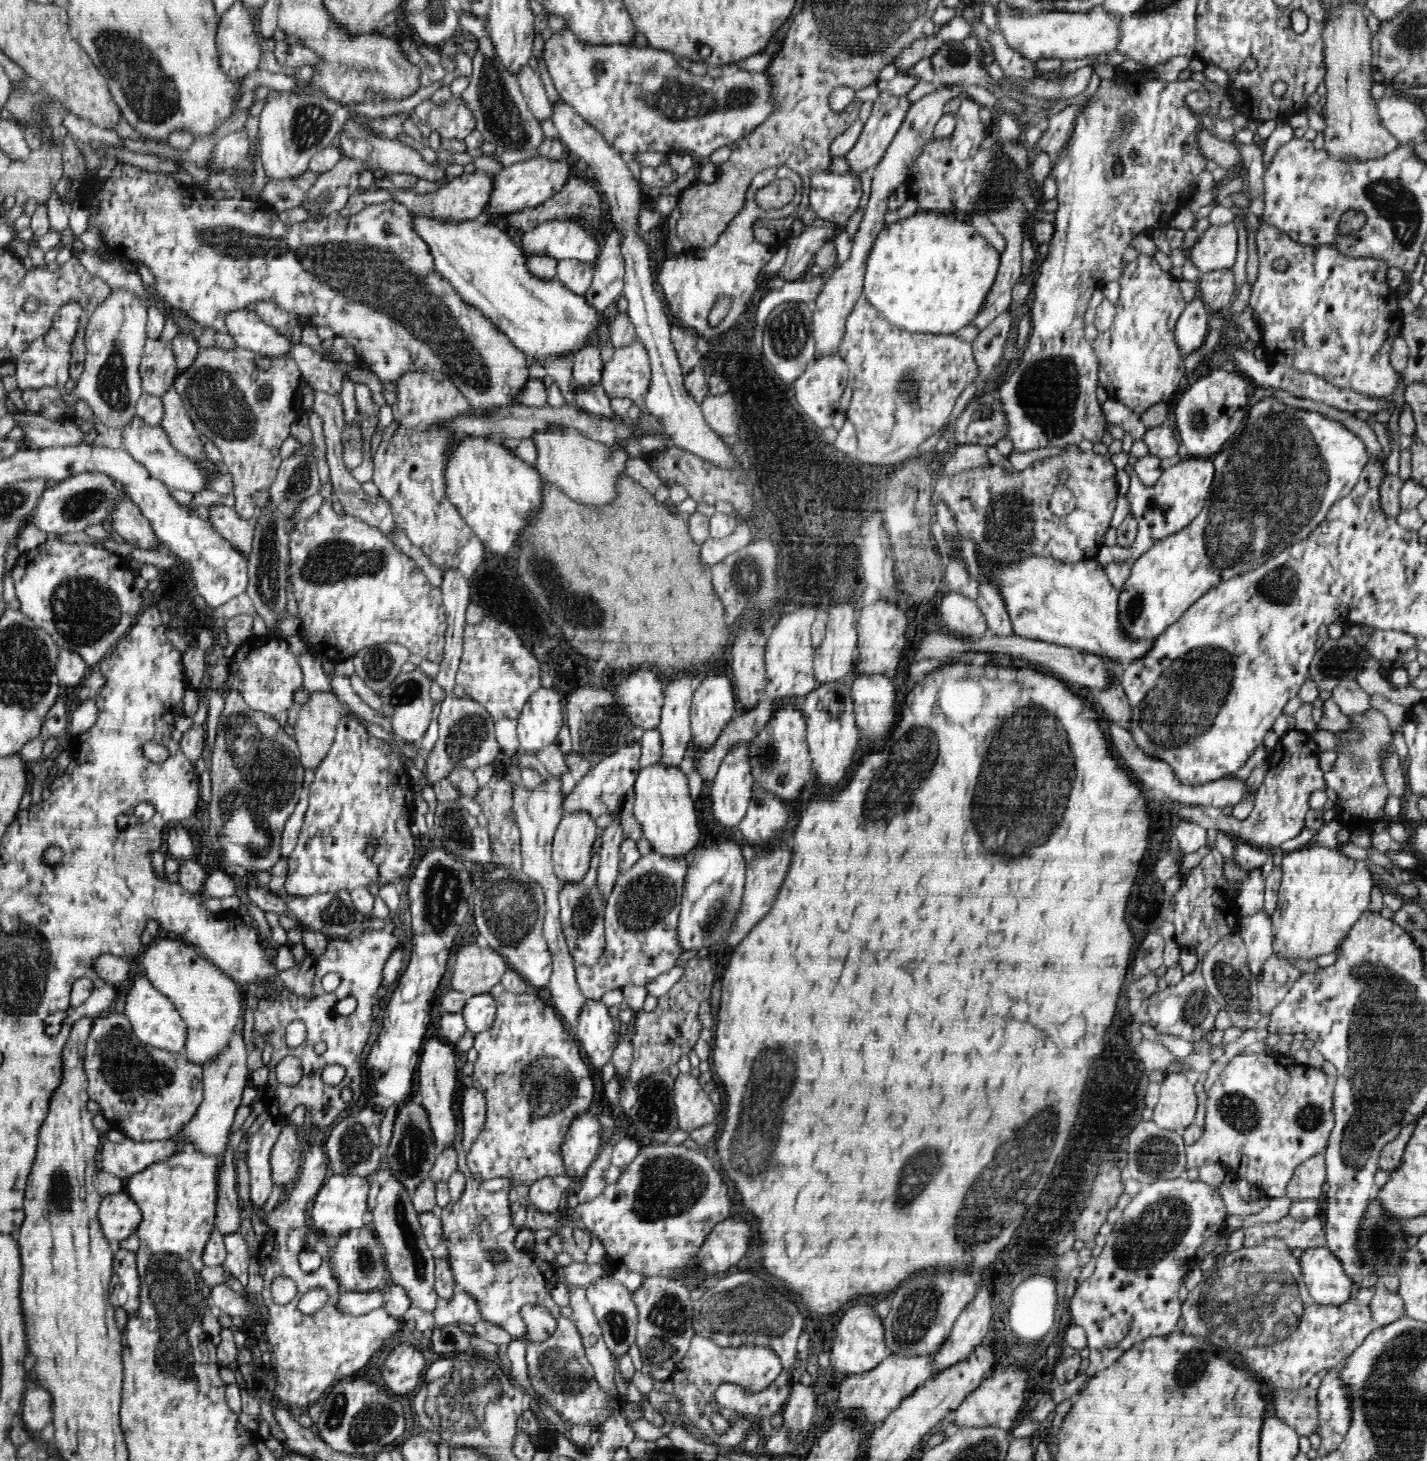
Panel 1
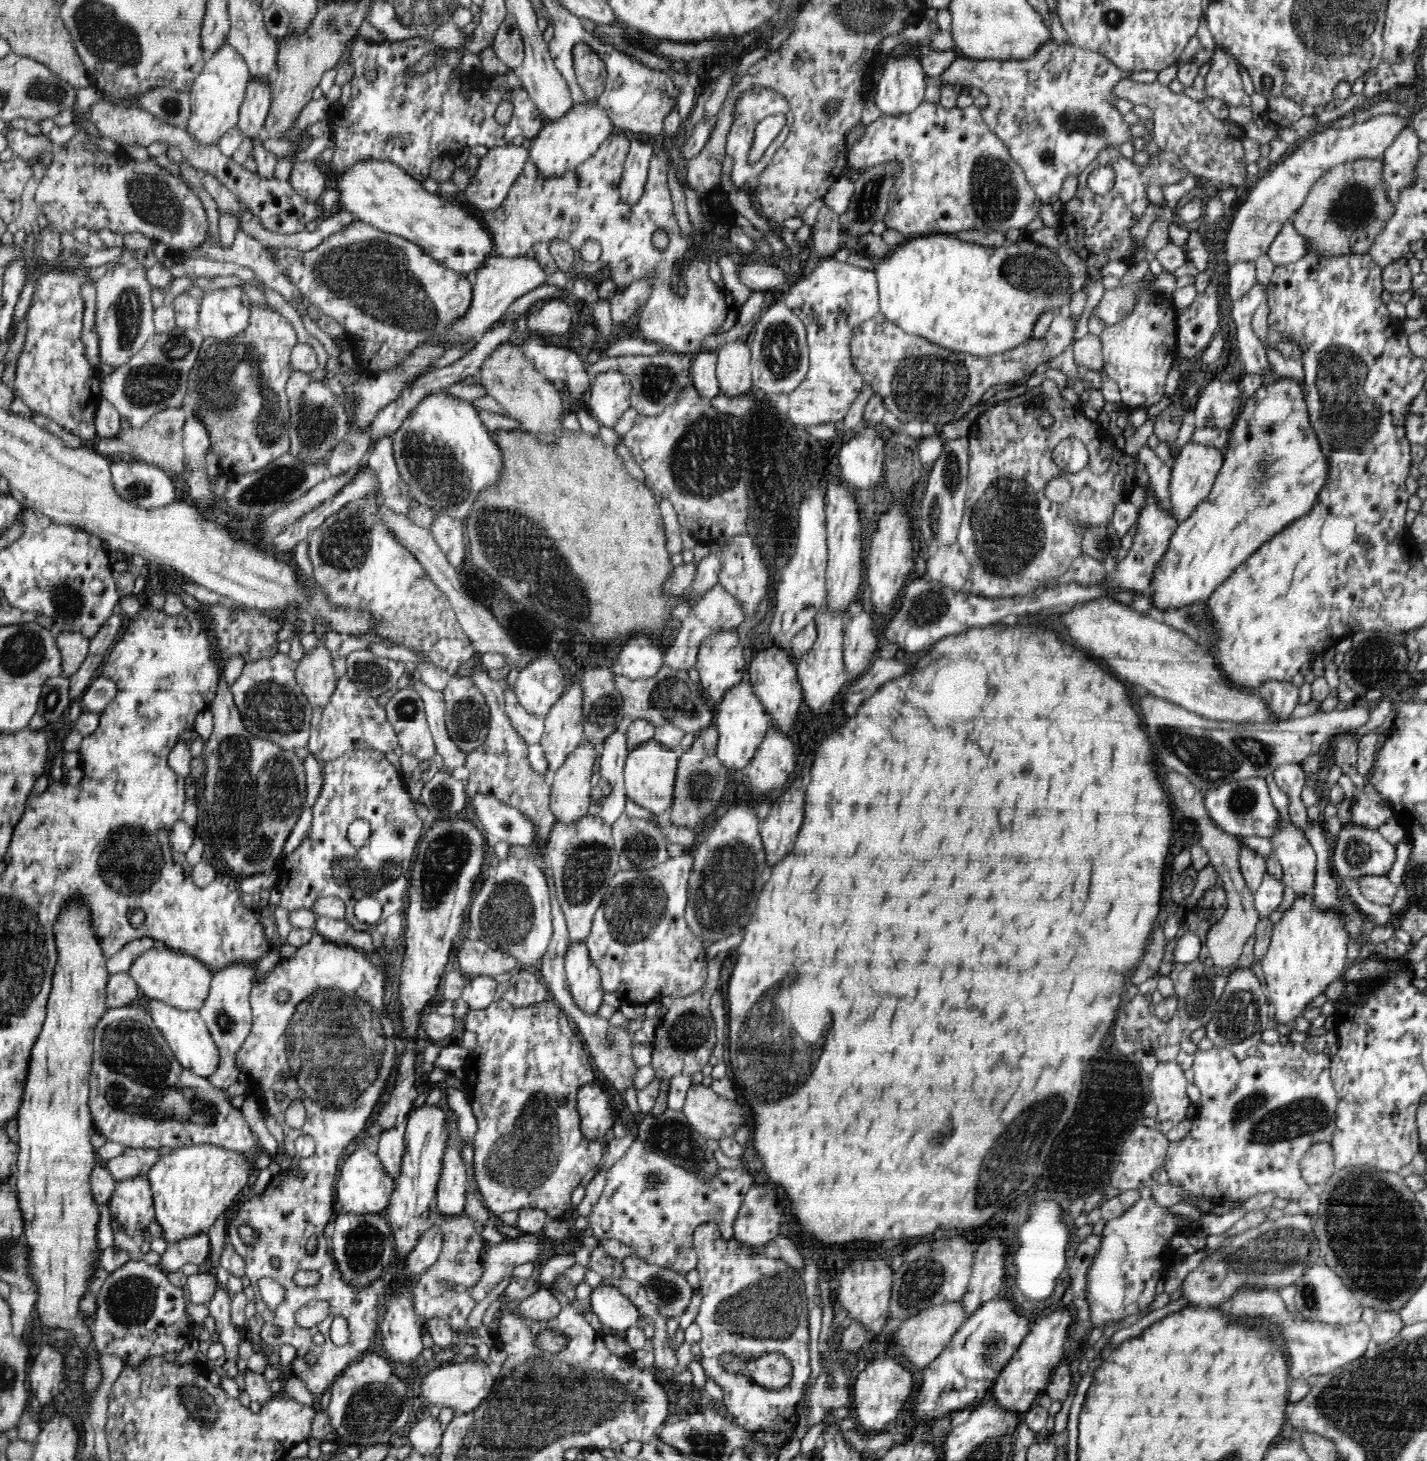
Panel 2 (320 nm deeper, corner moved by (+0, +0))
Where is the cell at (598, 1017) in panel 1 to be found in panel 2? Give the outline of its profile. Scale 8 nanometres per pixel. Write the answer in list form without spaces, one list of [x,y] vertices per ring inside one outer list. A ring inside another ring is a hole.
[[[585,942],[569,944],[565,973],[574,1004],[587,1016],[598,1016],[605,990],[601,985],[600,971],[592,963]]]

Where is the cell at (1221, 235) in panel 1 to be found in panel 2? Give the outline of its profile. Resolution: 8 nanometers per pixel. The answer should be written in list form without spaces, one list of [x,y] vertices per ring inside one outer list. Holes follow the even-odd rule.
[[[1378,115],[1367,122],[1356,122],[1350,128],[1328,129],[1318,134],[1309,134],[1308,138],[1304,140],[1304,144],[1288,156],[1287,159],[1282,162],[1279,161],[1278,166],[1274,170],[1269,169],[1267,176],[1264,175],[1264,177],[1254,179],[1249,186],[1250,196],[1245,196],[1246,202],[1242,202],[1242,206],[1234,207],[1234,220],[1230,224],[1230,230],[1228,230],[1226,242],[1224,242],[1224,256],[1226,256],[1226,260],[1229,263],[1235,261],[1255,261],[1262,254],[1266,254],[1268,246],[1272,244],[1272,241],[1280,232],[1280,228],[1284,226],[1284,222],[1303,206],[1306,196],[1310,192],[1309,190],[1320,176],[1324,176],[1332,166],[1342,164],[1346,160],[1381,158],[1384,151],[1398,138],[1400,132],[1404,128],[1410,127],[1410,123],[1410,119],[1402,119],[1401,117],[1396,117],[1396,115]]]

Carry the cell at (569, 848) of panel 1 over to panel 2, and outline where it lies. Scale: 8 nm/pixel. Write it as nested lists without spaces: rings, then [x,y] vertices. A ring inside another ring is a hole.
[[[582,739],[579,747],[566,757],[564,764],[559,766],[551,775],[550,808],[558,823],[574,824],[584,818],[590,806],[591,789],[590,778],[594,774],[594,762],[599,751],[592,747],[590,739]]]

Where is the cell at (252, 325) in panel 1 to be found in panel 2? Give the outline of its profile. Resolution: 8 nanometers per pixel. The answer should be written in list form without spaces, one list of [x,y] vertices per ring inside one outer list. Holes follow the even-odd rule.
[[[240,287],[210,289],[200,297],[197,329],[205,338],[235,338],[248,326],[251,304]]]

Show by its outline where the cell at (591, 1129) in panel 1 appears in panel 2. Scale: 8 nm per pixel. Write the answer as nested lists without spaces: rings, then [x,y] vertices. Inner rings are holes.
[[[586,1084],[579,1090],[577,1110],[584,1138],[604,1140],[606,1131],[614,1124],[610,1101],[609,1095],[596,1084]]]

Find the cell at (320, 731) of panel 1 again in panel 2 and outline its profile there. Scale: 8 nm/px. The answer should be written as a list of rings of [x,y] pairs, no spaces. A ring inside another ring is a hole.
[[[318,645],[304,653],[297,669],[295,678],[301,692],[311,708],[324,708],[329,703],[336,689],[336,678],[330,651],[325,645]]]

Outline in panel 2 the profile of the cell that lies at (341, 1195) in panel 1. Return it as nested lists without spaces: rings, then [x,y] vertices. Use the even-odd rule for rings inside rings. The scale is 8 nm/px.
[[[360,1147],[354,1152],[348,1151],[339,1166],[338,1184],[335,1184],[335,1200],[342,1206],[339,1210],[350,1214],[383,1213],[389,1205],[395,1180],[384,1169],[376,1151]]]

